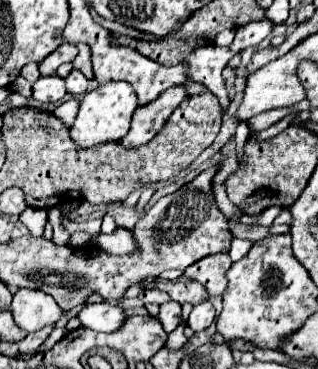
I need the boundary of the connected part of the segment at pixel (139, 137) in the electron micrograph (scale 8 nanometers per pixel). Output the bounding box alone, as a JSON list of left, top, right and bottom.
[120,85,186,149]

